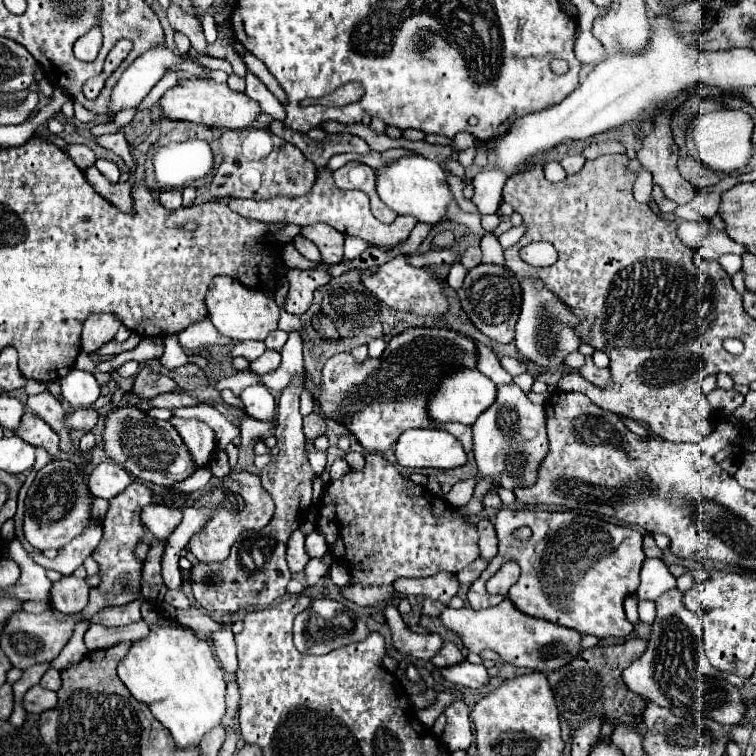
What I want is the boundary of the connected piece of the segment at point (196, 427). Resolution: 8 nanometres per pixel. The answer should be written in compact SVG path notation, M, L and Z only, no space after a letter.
M171 418L173 426L181 434L187 450L191 452L191 458L195 462L195 468L209 466L213 454L215 454L215 432L205 423L199 420L183 420L183 418Z

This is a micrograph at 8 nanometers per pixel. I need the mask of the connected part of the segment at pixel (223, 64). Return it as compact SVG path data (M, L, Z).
M193 48L189 50L189 54L187 54L190 58L197 58L202 66L207 68L211 68L211 70L225 70L227 74L231 74L233 70L231 70L231 64L225 60L225 58L214 58L211 56L201 56L197 52L193 52Z

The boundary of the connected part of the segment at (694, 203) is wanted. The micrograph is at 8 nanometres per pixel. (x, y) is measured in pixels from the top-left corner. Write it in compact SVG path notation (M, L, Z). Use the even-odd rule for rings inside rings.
M727 178L723 180L719 186L709 186L709 188L701 188L697 190L697 196L683 204L683 206L677 206L673 210L673 214L679 218L679 220L711 220L717 210L719 210L719 204L721 204L721 192L727 190L729 186L733 186L733 178Z

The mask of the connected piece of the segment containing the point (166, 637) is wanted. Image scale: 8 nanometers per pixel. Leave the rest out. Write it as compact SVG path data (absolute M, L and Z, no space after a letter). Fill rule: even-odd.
M163 622L163 624L151 624L151 632L147 638L133 642L127 656L117 666L117 674L123 680L123 684L137 696L137 700L151 706L153 716L171 732L177 748L189 748L199 746L201 740L217 726L223 724L225 716L225 672L219 666L217 658L213 656L209 644L201 638L197 638L191 632L179 630L175 624Z

